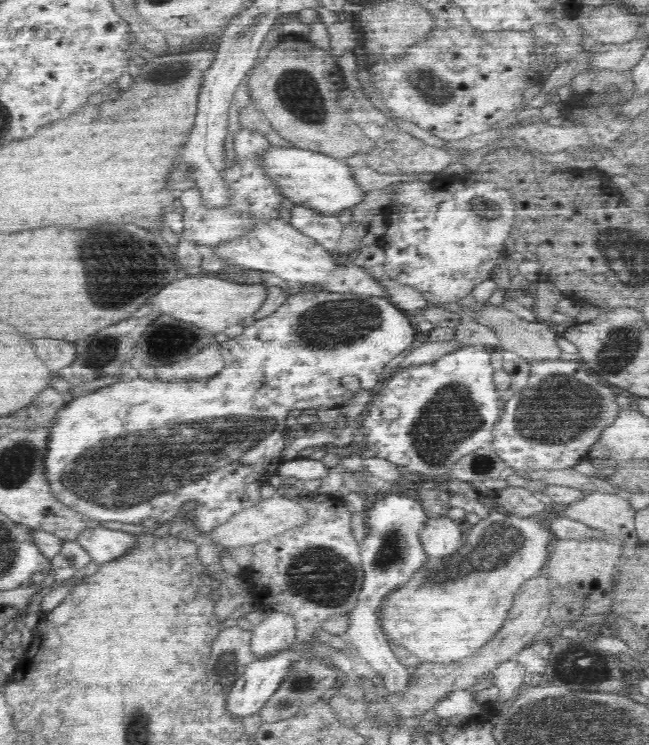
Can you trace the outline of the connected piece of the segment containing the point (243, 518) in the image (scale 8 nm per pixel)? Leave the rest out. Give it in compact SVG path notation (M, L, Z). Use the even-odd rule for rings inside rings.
M272 496L262 499L258 504L249 506L231 516L226 522L219 524L209 532L216 547L239 547L242 545L255 545L268 540L289 528L294 528L306 520L308 513L292 498L278 498Z

